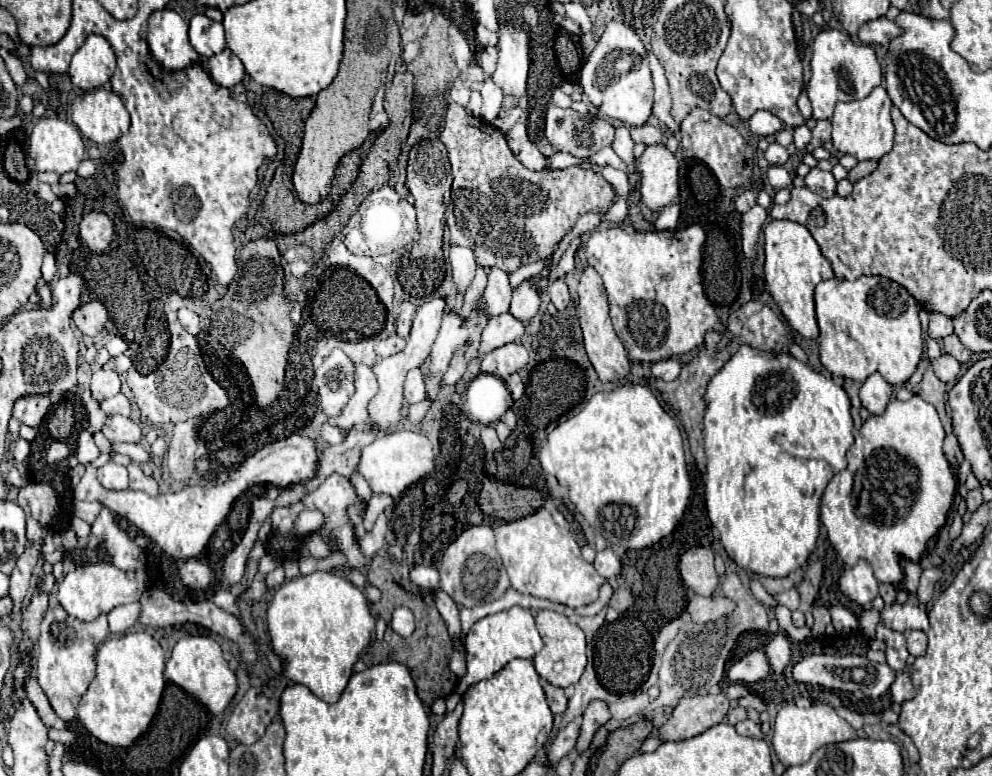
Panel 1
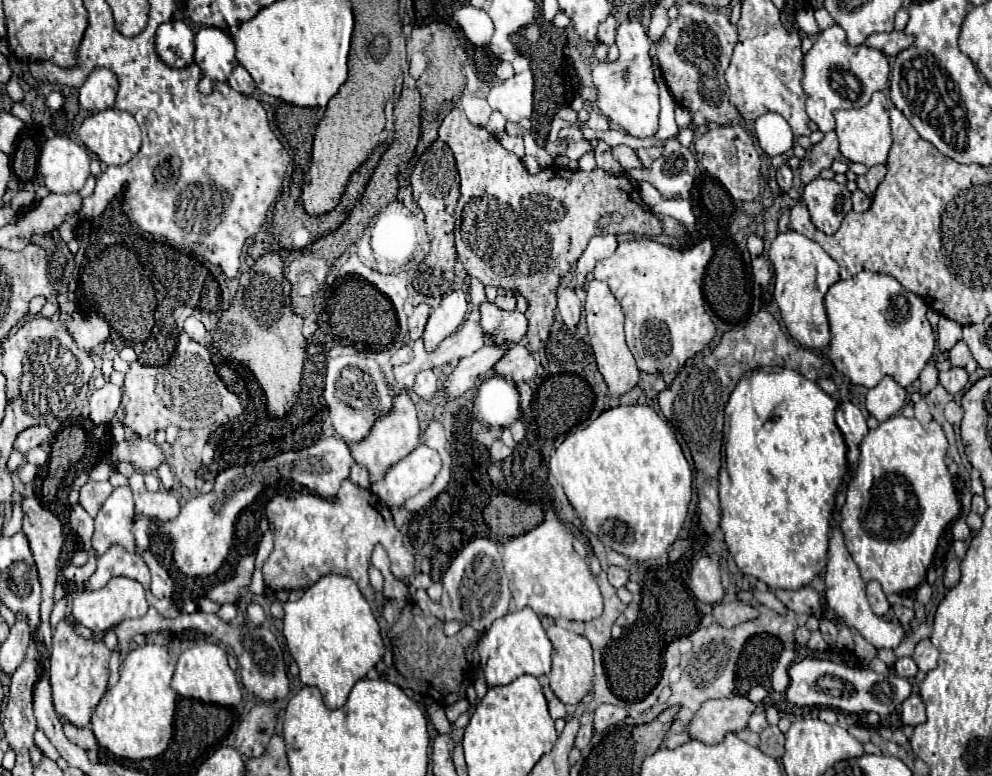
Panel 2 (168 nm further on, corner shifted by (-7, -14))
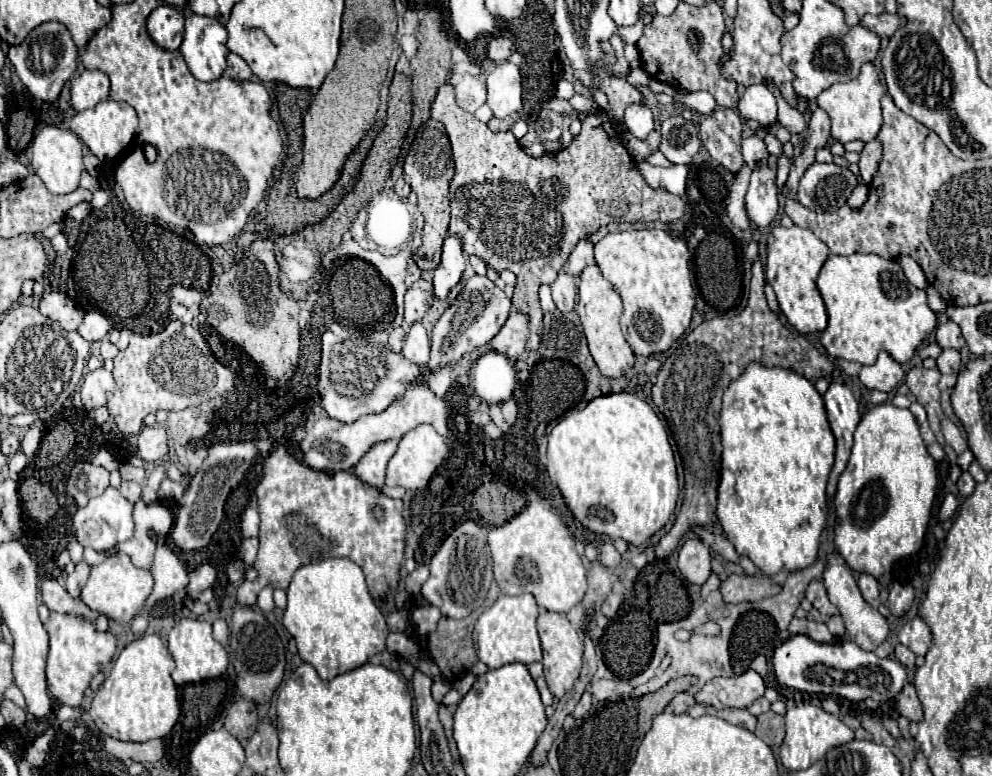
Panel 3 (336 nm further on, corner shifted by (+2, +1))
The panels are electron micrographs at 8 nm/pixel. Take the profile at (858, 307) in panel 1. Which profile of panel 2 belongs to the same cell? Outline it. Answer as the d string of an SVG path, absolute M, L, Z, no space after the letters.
M860 271L848 281L834 283L824 297L824 305L826 305L826 313L830 321L830 337L832 337L830 353L828 353L830 361L834 363L836 371L848 377L854 385L864 385L872 389L880 383L884 375L890 375L892 379L896 379L900 387L910 387L934 353L936 339L926 319L926 311L928 311L926 303L918 295L906 291L890 275Z

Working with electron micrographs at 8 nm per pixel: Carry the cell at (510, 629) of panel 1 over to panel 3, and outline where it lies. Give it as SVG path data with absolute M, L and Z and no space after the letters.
M531 594L501 596L491 608L487 608L479 616L475 624L479 660L489 668L501 668L511 662L531 664L541 660L541 644L539 644L535 620L537 620L537 604Z

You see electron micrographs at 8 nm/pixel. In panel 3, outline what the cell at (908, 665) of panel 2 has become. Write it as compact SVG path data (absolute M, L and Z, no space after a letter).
M895 646L895 658L905 666L905 668L913 668L915 666L915 654L909 650L909 648L905 648L905 646Z

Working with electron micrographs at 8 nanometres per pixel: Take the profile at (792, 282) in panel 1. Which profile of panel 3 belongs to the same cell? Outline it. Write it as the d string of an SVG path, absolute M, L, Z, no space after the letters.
M777 226L771 230L767 240L767 264L765 264L765 280L773 286L775 296L789 324L801 332L823 332L827 328L827 310L825 302L817 290L817 274L823 262L829 256L829 248L807 228Z

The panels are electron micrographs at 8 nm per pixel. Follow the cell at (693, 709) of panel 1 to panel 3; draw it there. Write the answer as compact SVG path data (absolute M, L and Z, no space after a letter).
M747 670L733 678L713 678L697 694L699 704L711 704L715 708L749 708L757 698L765 694L765 682L755 670Z

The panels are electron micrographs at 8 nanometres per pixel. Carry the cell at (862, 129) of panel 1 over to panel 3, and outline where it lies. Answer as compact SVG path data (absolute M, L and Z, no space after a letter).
M873 62L863 64L859 70L859 76L849 82L835 82L827 90L823 90L817 96L817 104L829 114L831 118L831 136L839 140L841 144L847 144L851 140L863 140L869 142L877 138L883 118L881 118L881 98L885 96L885 86L881 84L881 78L875 70Z

